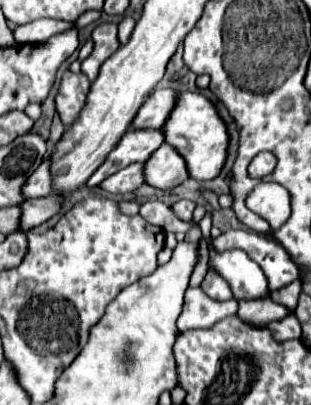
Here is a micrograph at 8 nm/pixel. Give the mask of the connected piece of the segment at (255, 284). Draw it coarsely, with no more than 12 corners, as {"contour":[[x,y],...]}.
{"contour":[[212,216],[198,224],[209,268],[237,300],[269,296],[267,278],[243,250],[213,248]]}

